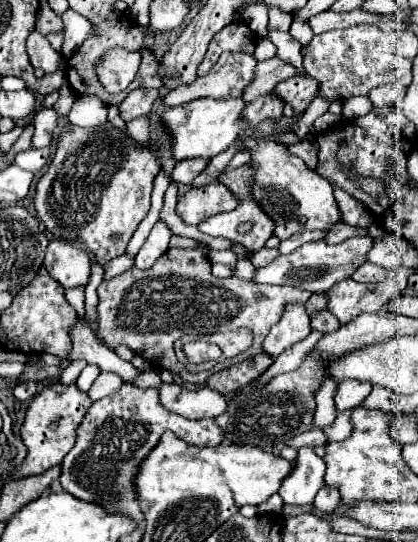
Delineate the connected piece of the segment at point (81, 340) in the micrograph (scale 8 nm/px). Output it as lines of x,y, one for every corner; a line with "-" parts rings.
87,319
75,323
75,329
71,329
71,337
73,337
73,351
69,359
85,359
87,363
99,365
99,369
103,371
117,373
123,381
131,381
131,377
139,377
143,373
135,369
129,361
123,361
113,351
99,345
89,329

